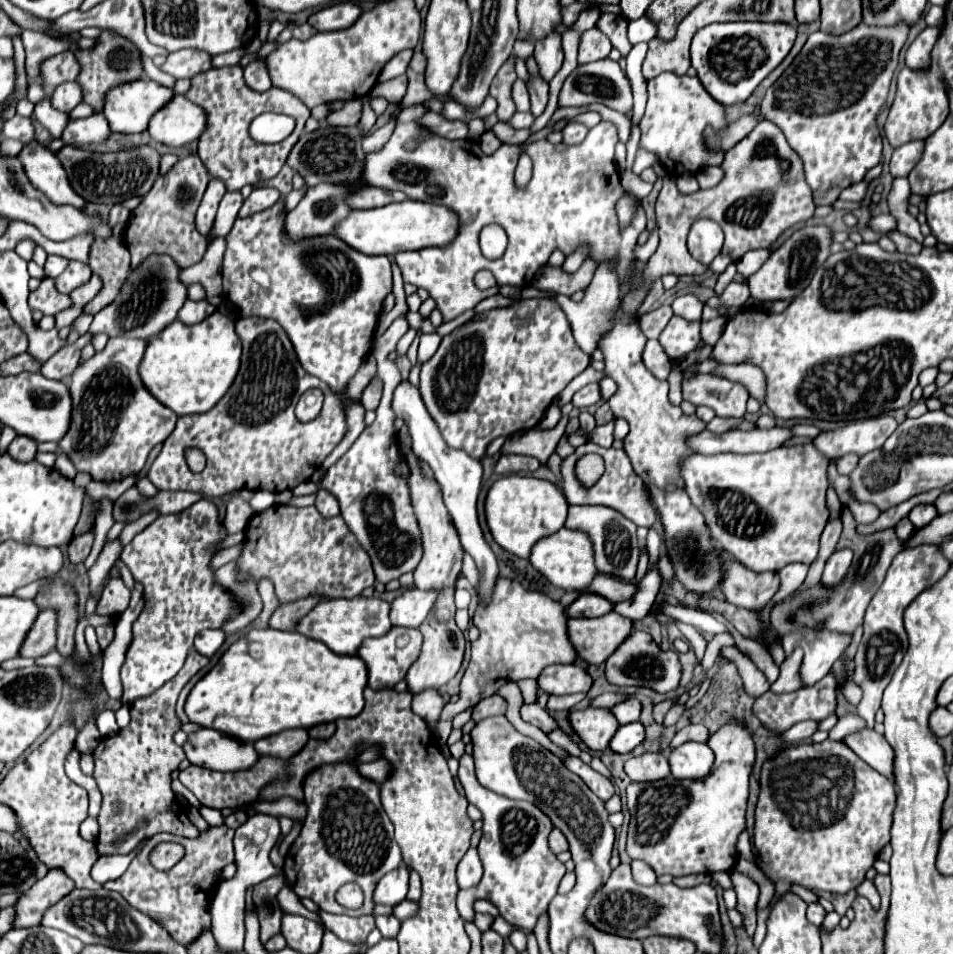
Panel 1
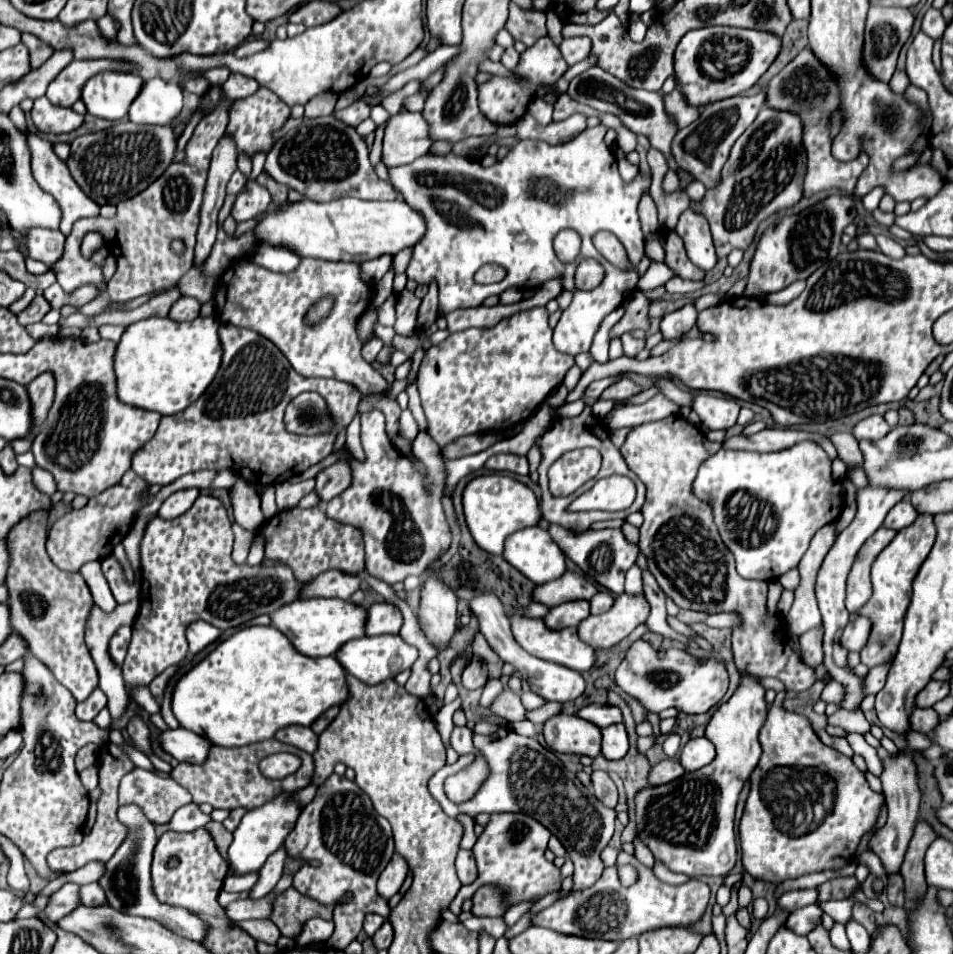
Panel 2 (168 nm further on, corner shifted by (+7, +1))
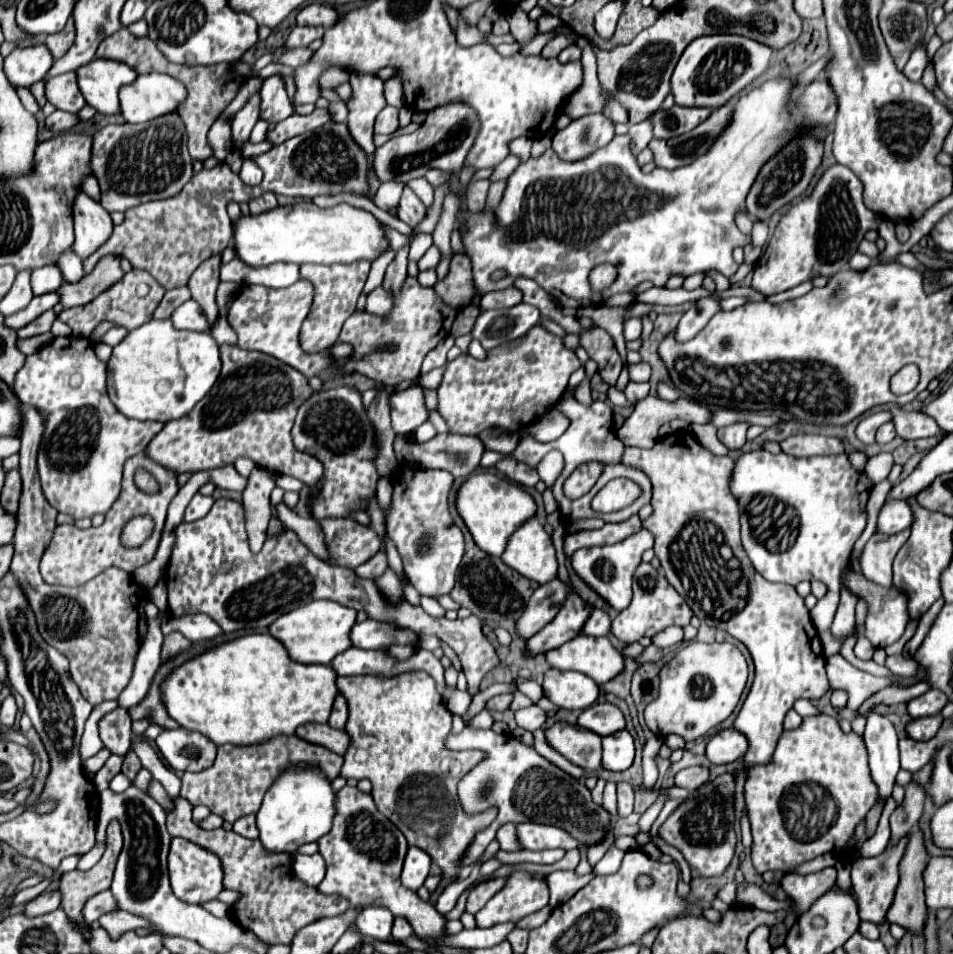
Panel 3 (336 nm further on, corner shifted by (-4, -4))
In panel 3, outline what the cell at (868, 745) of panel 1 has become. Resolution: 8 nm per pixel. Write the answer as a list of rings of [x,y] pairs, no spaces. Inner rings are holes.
[[[919,828],[911,832],[905,856],[899,864],[901,882],[897,886],[897,894],[893,906],[887,912],[887,920],[903,926],[911,934],[921,934],[925,928],[925,914],[929,912],[925,906],[923,894],[923,870],[927,862],[927,852],[923,846],[923,834]]]

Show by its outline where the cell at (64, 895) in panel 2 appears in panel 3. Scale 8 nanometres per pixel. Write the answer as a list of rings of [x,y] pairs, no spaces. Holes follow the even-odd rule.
[[[105,890],[105,892],[101,892],[101,894],[97,894],[97,896],[93,896],[93,898],[87,900],[87,904],[83,908],[83,916],[85,916],[85,922],[93,924],[95,920],[99,920],[99,916],[109,914],[109,912],[113,912],[117,908],[119,906],[117,906],[113,894],[109,890]]]

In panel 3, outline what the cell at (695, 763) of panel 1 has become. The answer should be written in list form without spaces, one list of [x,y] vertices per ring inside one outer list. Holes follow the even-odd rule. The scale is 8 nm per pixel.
[[[723,730],[717,736],[713,736],[707,744],[707,758],[713,764],[729,764],[735,762],[737,758],[745,756],[749,740],[745,740],[745,734],[739,730]]]

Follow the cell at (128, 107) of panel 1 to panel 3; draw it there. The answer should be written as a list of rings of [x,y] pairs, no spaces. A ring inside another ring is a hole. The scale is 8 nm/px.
[[[95,58],[77,70],[77,84],[87,104],[101,114],[119,114],[119,88],[137,78],[125,62]]]

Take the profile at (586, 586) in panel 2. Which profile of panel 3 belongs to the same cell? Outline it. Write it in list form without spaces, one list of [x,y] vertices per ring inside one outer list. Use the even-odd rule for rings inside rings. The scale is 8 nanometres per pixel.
[[[553,578],[551,582],[539,586],[533,592],[521,618],[515,622],[517,636],[529,640],[529,636],[537,634],[547,622],[551,622],[555,618],[555,614],[559,612],[561,604],[567,598],[567,594],[569,594],[569,586],[563,584],[559,578]]]

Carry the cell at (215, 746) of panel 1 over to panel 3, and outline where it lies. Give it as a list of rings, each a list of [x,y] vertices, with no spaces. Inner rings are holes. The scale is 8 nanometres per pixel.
[[[185,728],[163,730],[155,738],[155,744],[167,764],[181,772],[201,772],[213,766],[217,756],[217,746],[209,738]]]

